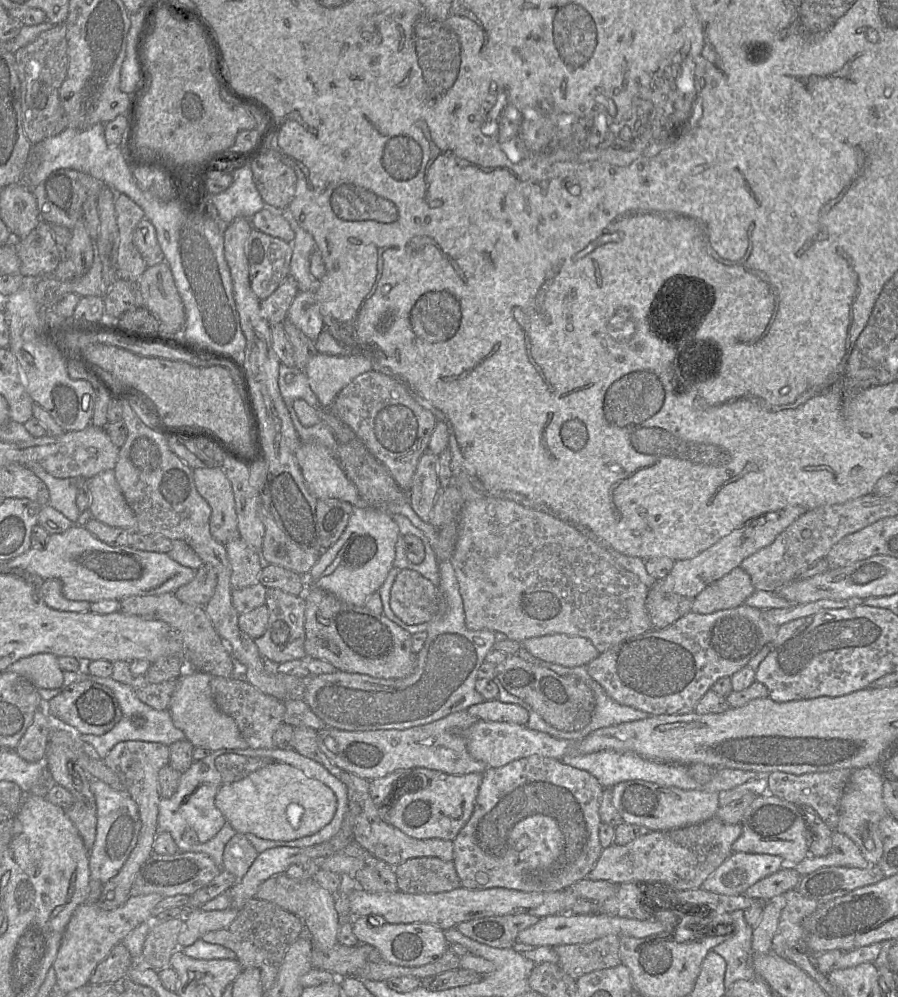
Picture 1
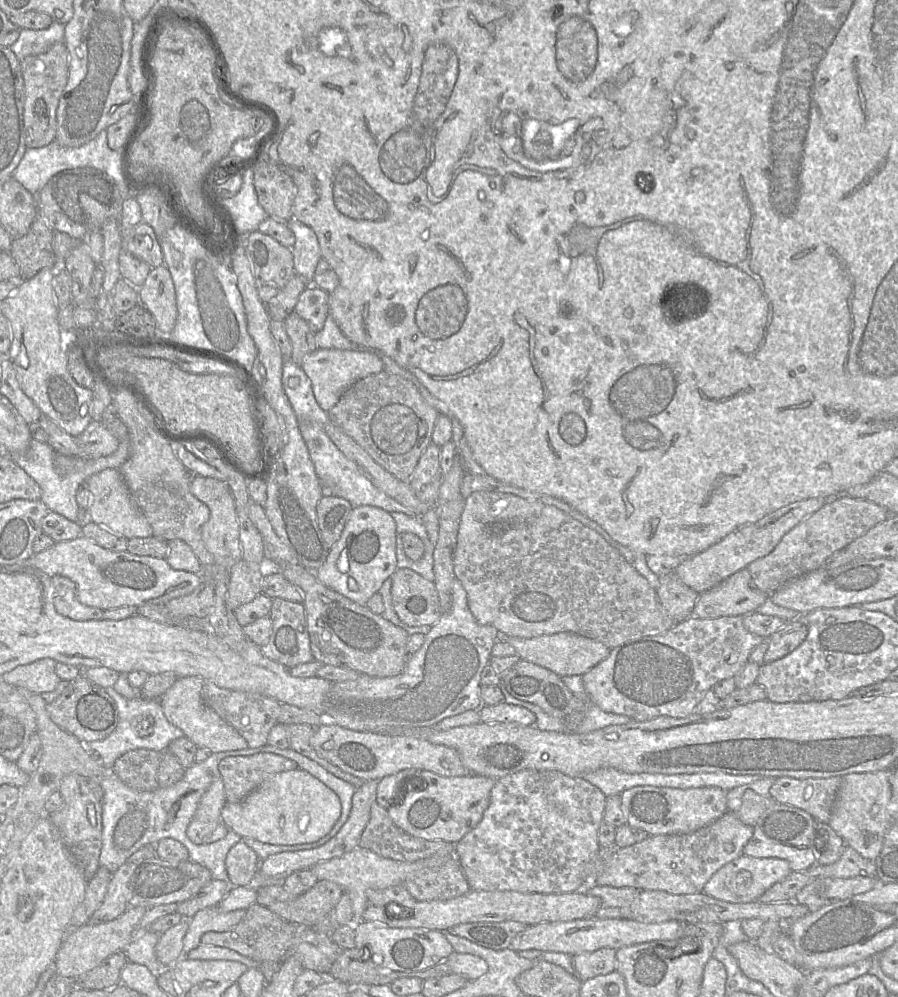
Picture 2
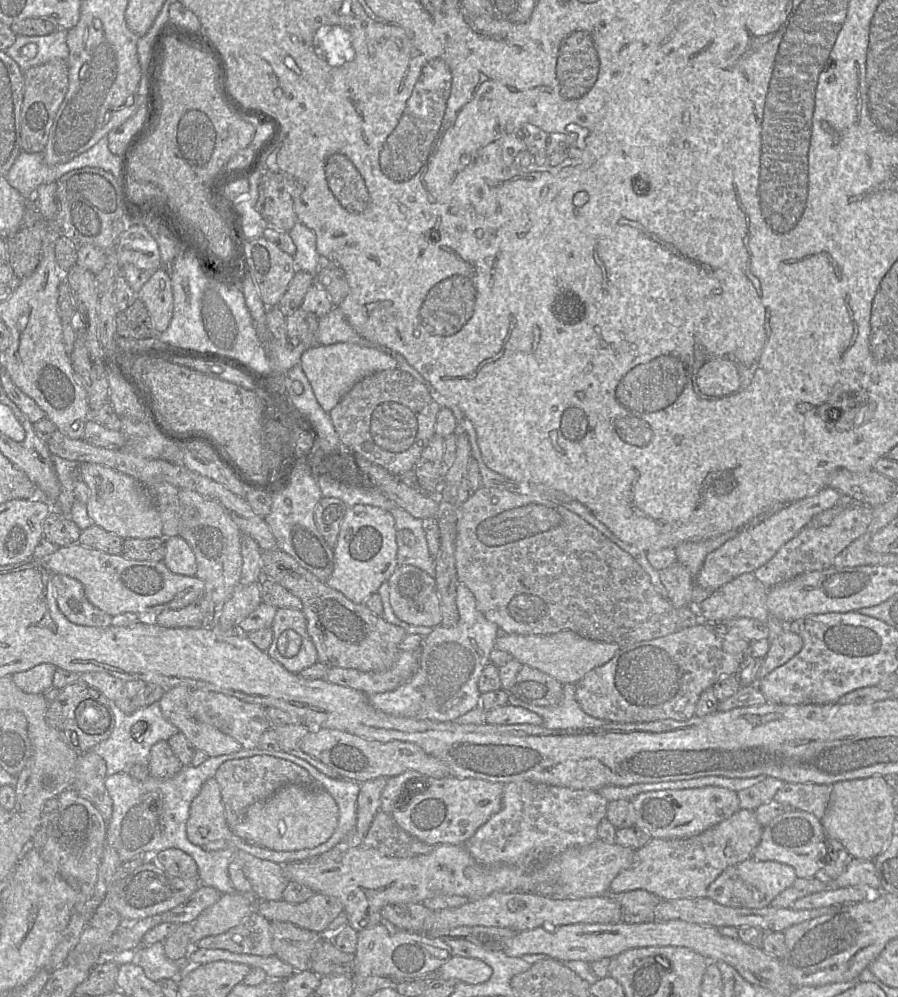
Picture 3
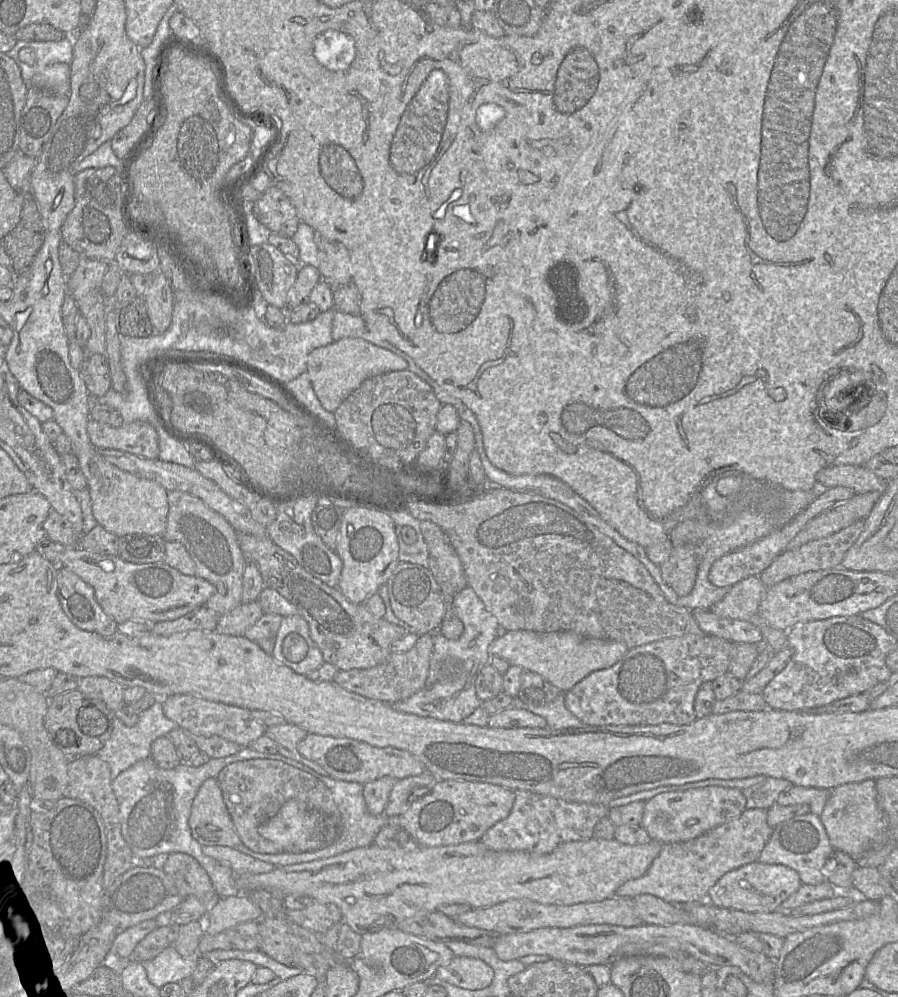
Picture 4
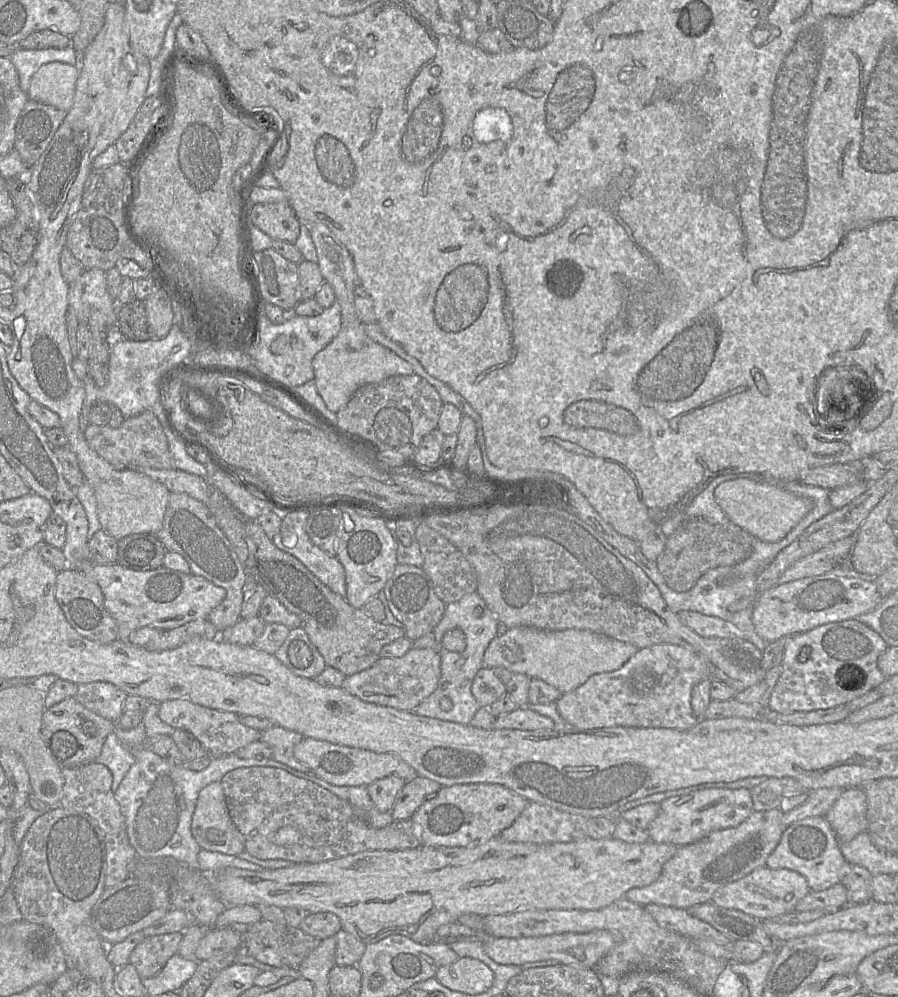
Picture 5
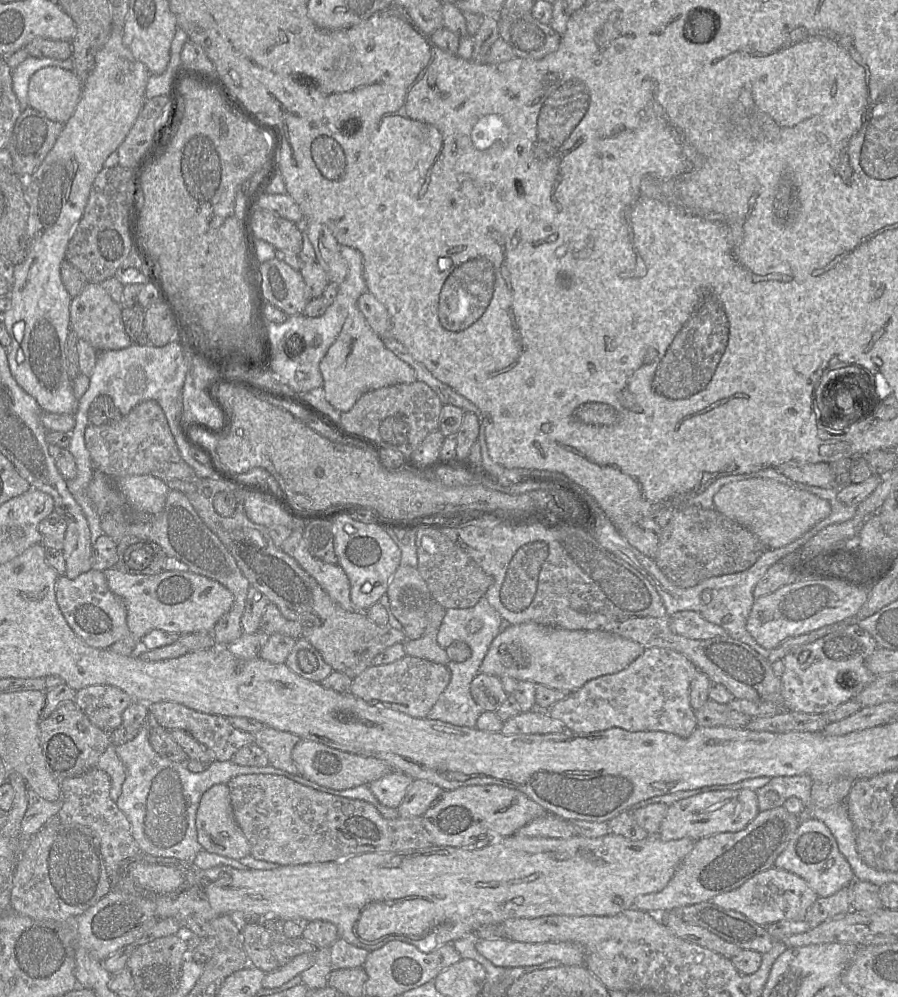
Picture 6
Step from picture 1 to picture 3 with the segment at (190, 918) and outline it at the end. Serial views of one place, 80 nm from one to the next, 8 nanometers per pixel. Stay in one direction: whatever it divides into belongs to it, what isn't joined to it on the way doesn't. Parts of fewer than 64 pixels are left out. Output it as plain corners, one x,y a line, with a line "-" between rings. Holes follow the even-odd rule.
222,894
215,904
205,909
193,922
191,948
195,948
204,937
229,931
254,910
249,897
242,894

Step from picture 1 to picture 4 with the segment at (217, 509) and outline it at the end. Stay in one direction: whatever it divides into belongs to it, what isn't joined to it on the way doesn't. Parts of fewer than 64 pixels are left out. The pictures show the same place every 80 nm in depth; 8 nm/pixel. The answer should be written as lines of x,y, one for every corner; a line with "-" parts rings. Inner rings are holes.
168,491
168,515
163,539
181,543
195,563
195,575
207,580
216,588
216,592
205,604
219,617
241,604
242,579
246,561
239,548
237,531
220,514
210,509
200,498
182,491

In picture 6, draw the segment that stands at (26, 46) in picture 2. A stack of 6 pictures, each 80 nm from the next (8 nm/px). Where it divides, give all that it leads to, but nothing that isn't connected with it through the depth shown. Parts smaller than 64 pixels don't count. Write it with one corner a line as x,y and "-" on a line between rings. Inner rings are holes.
28,56
12,71
13,91
20,103
22,112
28,107
28,87
31,76
40,68
46,66
58,66
72,69
73,61
70,58
58,60
54,58
37,58

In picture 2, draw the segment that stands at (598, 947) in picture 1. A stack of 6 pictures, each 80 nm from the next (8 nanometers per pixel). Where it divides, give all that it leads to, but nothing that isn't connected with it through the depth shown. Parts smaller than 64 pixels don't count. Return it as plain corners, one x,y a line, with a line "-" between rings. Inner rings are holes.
600,948
572,956
575,976
584,981
598,975
605,975
616,970
616,950

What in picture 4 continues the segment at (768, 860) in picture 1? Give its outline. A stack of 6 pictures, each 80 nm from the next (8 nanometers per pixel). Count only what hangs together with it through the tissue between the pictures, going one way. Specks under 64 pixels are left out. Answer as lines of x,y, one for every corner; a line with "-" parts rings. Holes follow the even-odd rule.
758,861
725,873
708,891
707,901
717,907
743,912
768,913
795,893
802,885
796,870
782,864
764,864

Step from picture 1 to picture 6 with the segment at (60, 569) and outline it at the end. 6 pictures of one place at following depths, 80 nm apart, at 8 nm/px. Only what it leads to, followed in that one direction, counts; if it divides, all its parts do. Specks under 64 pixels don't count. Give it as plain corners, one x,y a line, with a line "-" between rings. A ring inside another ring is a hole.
117,567
103,571
110,590
120,597
127,609
129,634
115,642
110,651
123,655
136,655
141,639
152,630
188,634
211,633
217,621
232,607
232,592
216,580
191,571
164,570
159,574
129,574

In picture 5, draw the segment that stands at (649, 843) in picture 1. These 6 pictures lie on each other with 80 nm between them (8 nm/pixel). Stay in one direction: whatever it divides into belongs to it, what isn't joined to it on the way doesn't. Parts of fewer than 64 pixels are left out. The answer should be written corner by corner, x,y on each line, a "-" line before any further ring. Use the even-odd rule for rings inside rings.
781,809
753,811
736,827
717,830
696,842
678,846
655,882
631,888
625,898
642,906
654,903
682,909
710,901
718,888
766,866
767,858
778,845
786,827

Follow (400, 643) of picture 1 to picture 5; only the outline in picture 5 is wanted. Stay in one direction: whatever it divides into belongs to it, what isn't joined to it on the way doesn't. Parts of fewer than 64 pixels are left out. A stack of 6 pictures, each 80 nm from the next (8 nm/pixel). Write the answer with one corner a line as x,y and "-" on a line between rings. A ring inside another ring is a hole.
211,485
210,498
205,505
214,517
218,527
232,545
246,574
259,582
268,594
276,597
289,612
300,618
302,627
310,641
323,656
327,666
336,668
345,676
356,674
375,664
380,659
380,651
385,645
405,637
404,629
388,623
375,621
363,608
352,607
345,598
329,589
297,558
278,549
256,521
244,518
228,499

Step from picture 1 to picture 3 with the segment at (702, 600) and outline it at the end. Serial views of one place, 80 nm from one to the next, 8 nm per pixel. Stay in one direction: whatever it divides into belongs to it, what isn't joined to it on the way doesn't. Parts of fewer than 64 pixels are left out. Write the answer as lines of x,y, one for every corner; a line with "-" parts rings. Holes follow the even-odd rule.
744,573
728,582
720,589
711,593
699,606
697,611
704,622
724,621
739,618
752,618
765,623
769,629
768,640
779,636
787,625
768,617
766,606
768,589
754,576
753,573

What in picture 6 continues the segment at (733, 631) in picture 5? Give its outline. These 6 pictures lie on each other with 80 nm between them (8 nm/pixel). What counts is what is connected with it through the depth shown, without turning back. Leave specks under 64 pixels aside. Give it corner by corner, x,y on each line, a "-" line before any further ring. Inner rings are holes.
679,611
671,615
670,629
678,635
694,640
728,636
721,625
707,621
695,611

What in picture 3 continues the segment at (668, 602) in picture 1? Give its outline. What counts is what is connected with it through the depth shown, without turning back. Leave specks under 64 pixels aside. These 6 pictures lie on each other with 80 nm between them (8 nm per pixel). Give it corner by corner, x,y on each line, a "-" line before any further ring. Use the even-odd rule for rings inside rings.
676,562
659,571
660,580
667,591
667,600
677,608
692,606
694,577
682,564

